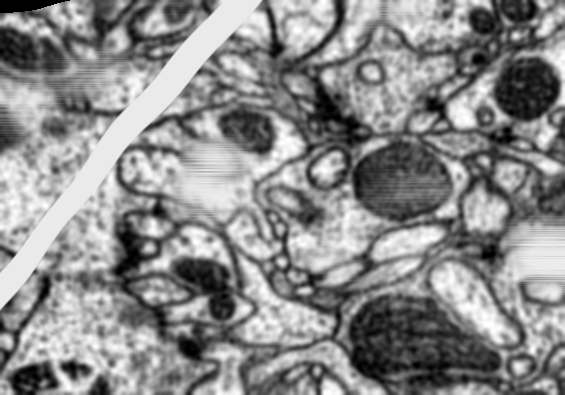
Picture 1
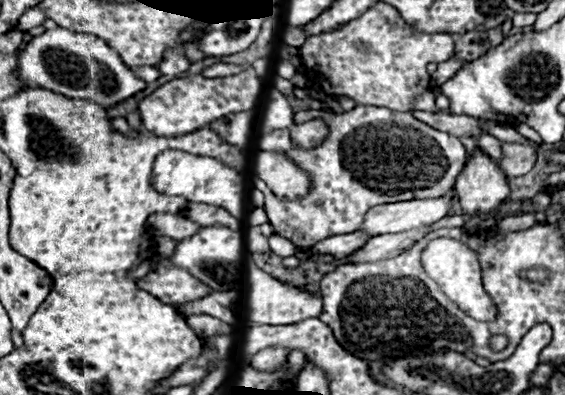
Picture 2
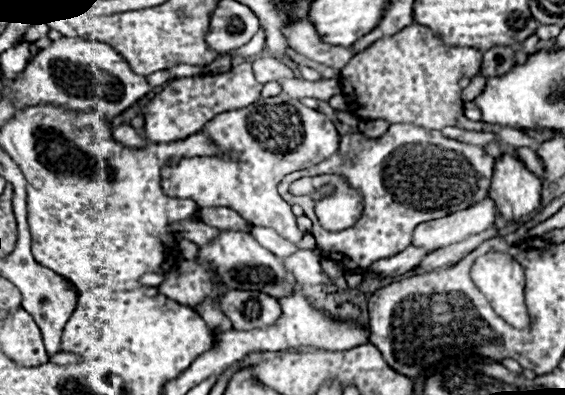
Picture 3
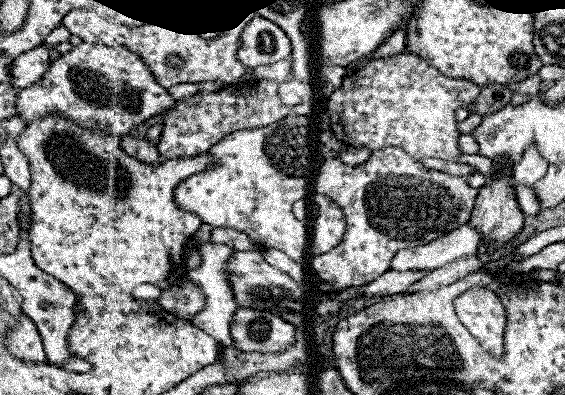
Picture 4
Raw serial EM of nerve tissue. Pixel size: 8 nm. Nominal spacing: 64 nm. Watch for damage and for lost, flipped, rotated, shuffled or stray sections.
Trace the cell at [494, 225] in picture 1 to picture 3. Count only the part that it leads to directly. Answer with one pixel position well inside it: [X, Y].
[516, 192]

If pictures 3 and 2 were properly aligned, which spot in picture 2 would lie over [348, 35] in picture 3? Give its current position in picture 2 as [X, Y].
[310, 11]

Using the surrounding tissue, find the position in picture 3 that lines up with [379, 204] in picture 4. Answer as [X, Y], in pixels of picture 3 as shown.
[398, 177]

